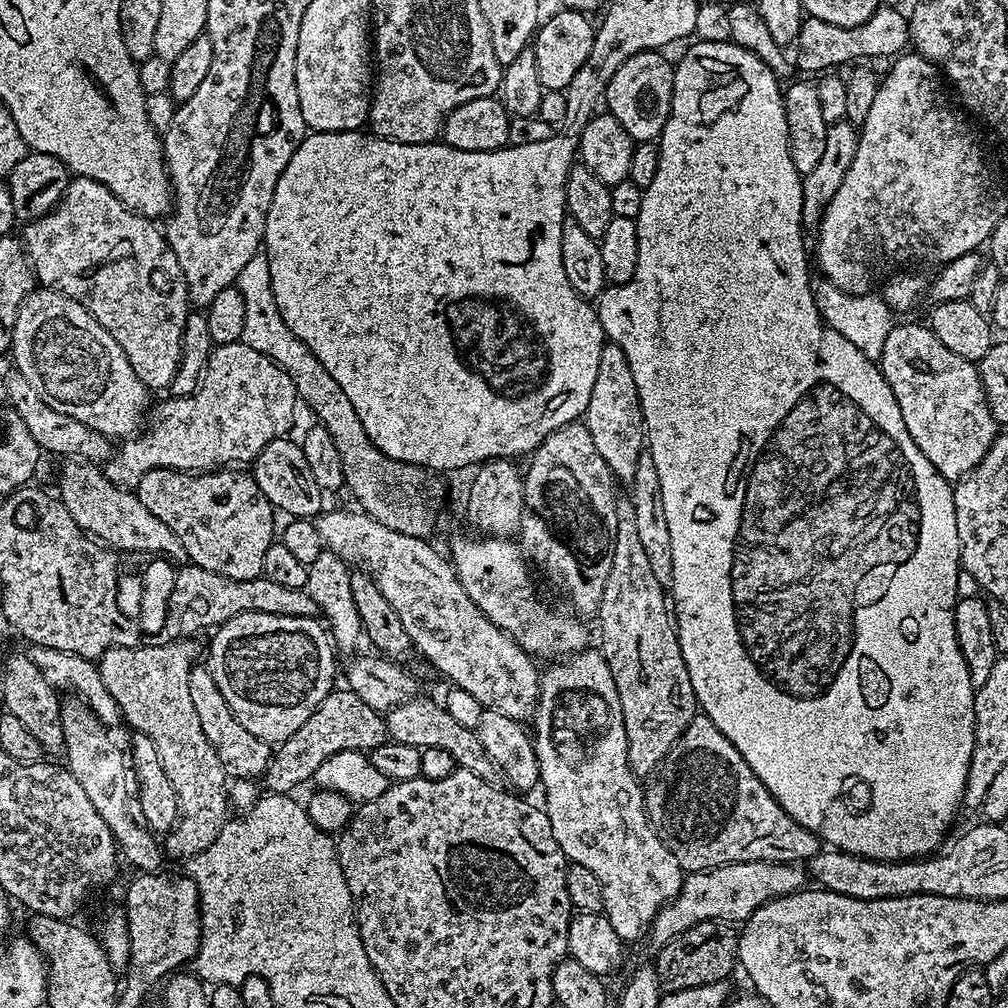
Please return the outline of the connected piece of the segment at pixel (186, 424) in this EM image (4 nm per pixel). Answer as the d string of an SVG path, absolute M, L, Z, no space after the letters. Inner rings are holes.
M239 342L217 343L196 392L189 396L172 396L167 399L156 409L151 409L147 427L139 434L125 439L121 443L124 445L121 448L119 445L107 461L106 475L116 488L135 490L147 472L159 468L176 468L179 472L195 474L210 472L221 466L251 465L256 456L262 454L266 446L270 446L270 442L283 440L291 433L288 431L296 420L296 404L298 405L296 387L287 370L278 366L266 354L258 354L258 350L250 350L250 346Z

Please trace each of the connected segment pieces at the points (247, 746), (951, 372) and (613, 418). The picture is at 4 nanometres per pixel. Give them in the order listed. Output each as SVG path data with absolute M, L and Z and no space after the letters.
M197 666L190 674L190 698L194 698L194 710L198 710L198 722L202 722L202 730L206 738L214 746L222 766L228 772L229 777L237 780L253 780L263 777L274 755L273 745L262 742L262 738L254 738L242 722L230 710L226 698L218 690L218 682L214 682L211 672L207 667Z
M920 324L893 326L886 346L882 346L878 367L890 390L894 390L894 398L898 398L898 410L902 410L902 422L906 422L906 430L910 430L914 446L930 458L938 474L955 482L982 462L986 450L990 450L996 440L998 425L986 402L979 367L946 350L931 328Z
M611 342L605 343L602 358L598 358L598 375L594 377L594 390L590 390L590 402L586 406L582 422L590 430L590 438L594 438L594 446L598 446L598 454L602 454L606 466L610 466L613 477L617 481L632 481L638 458L646 450L644 415L638 398L638 386L634 386L634 373L630 370L630 362L626 360L626 354L620 347Z

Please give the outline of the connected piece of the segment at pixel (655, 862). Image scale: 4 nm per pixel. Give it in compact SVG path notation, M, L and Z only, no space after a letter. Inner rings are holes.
M592 651L574 652L563 662L549 663L552 665L548 669L546 667L543 669L540 677L540 697L536 700L534 715L530 720L531 727L534 729L532 745L540 763L539 787L544 788L545 796L544 800L542 799L542 807L550 818L550 830L554 830L554 838L558 838L558 846L562 846L564 855L568 857L569 861L578 866L586 866L586 870L590 870L598 877L598 882L602 882L603 915L608 917L610 926L614 926L614 934L618 934L620 941L629 942L628 940L636 940L643 932L645 935L651 929L652 920L656 917L659 908L663 908L680 892L685 873L678 866L674 854L670 854L670 850L660 841L648 820L648 812L644 808L644 788L628 764L626 726L622 722L622 702L618 702L618 686L614 686L614 674L610 674L610 666L606 662L603 651Z

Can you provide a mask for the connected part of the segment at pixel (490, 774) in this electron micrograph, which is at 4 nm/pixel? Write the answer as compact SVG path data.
M424 699L408 700L405 704L399 704L398 707L387 713L386 723L389 737L421 750L425 748L446 750L446 754L450 754L450 758L454 758L459 767L470 770L470 774L478 774L478 778L482 778L486 782L499 785L502 780L500 767L492 761L490 754L486 754L475 728L461 726L444 709L443 703L436 701L435 704L432 700Z

